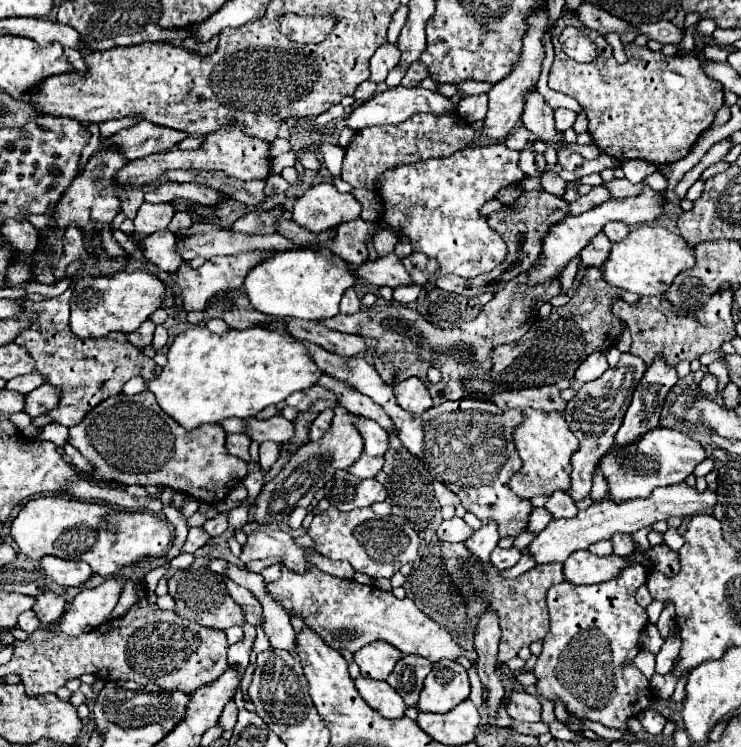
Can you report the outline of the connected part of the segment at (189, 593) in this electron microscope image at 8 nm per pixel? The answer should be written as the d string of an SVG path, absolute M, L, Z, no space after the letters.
M192 565L182 573L174 573L168 579L168 593L176 601L174 613L180 615L182 619L188 619L188 621L194 621L198 625L212 627L212 629L222 629L222 631L226 631L234 625L240 625L240 627L244 625L242 609L238 607L238 603L226 591L226 585L222 583L222 577L212 573L206 565Z

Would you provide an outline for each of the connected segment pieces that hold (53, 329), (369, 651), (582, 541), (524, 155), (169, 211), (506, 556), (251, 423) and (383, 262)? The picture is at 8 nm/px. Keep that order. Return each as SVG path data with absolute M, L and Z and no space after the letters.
M68 288L52 299L40 302L26 300L23 307L32 317L32 324L30 329L24 329L14 339L18 345L24 345L30 351L36 361L36 369L46 375L46 383L62 391L60 405L48 415L64 427L78 425L98 403L118 395L128 379L140 375L148 383L162 371L162 367L158 367L154 359L142 355L140 349L134 347L122 331L114 331L98 339L78 339L69 327L71 297L72 289Z
M374 641L360 651L354 653L354 661L360 667L360 673L370 679L386 681L386 677L392 673L396 661L402 657L402 651L392 647L384 641Z
M682 483L682 485L670 485L670 487L658 487L650 493L646 499L630 499L626 503L614 503L612 499L602 499L600 503L592 503L588 509L578 511L572 519L554 519L548 523L548 527L536 535L536 539L528 545L528 553L534 557L536 565L546 563L564 563L568 555L580 549L588 549L588 545L612 539L614 533L636 533L642 527L648 527L656 521L666 521L670 517L688 517L696 513L708 513L717 503L717 494L709 490L704 493L696 491L694 487Z
M526 143L526 147L520 151L520 171L526 173L526 175L538 175L538 169L536 169L536 163L534 163L534 149L532 149L532 143Z
M144 202L134 219L134 237L148 237L156 233L158 229L166 229L170 219L174 215L174 209L170 203L150 204Z
M496 547L496 549L492 551L492 565L494 565L496 569L510 569L510 567L514 567L514 565L518 563L520 555L522 555L522 551L518 551L518 549L514 549L514 547L510 547L510 549L500 549L500 547Z
M276 415L272 419L266 421L258 421L254 419L246 419L246 435L258 443L262 441L274 441L274 443L284 443L294 435L294 425L284 419L282 415Z
M388 253L380 257L378 261L366 261L358 267L358 277L378 285L378 287L398 287L398 285L414 285L410 279L410 273L404 269L402 261L396 257L396 253Z

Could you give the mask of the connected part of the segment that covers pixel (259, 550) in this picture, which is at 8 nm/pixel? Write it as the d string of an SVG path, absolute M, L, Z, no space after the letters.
M256 529L248 533L248 541L242 545L240 561L248 563L254 559L266 559L266 557L282 557L282 565L286 565L292 571L306 571L310 567L310 561L304 557L302 547L294 543L294 539L284 531L272 531L272 529Z

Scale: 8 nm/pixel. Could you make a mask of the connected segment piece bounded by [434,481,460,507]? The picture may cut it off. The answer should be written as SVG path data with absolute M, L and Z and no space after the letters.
M436 481L436 489L434 489L434 493L436 493L440 505L454 505L454 507L456 507L456 505L460 503L458 495L454 495L446 485L442 485L442 483L438 483L438 481Z

